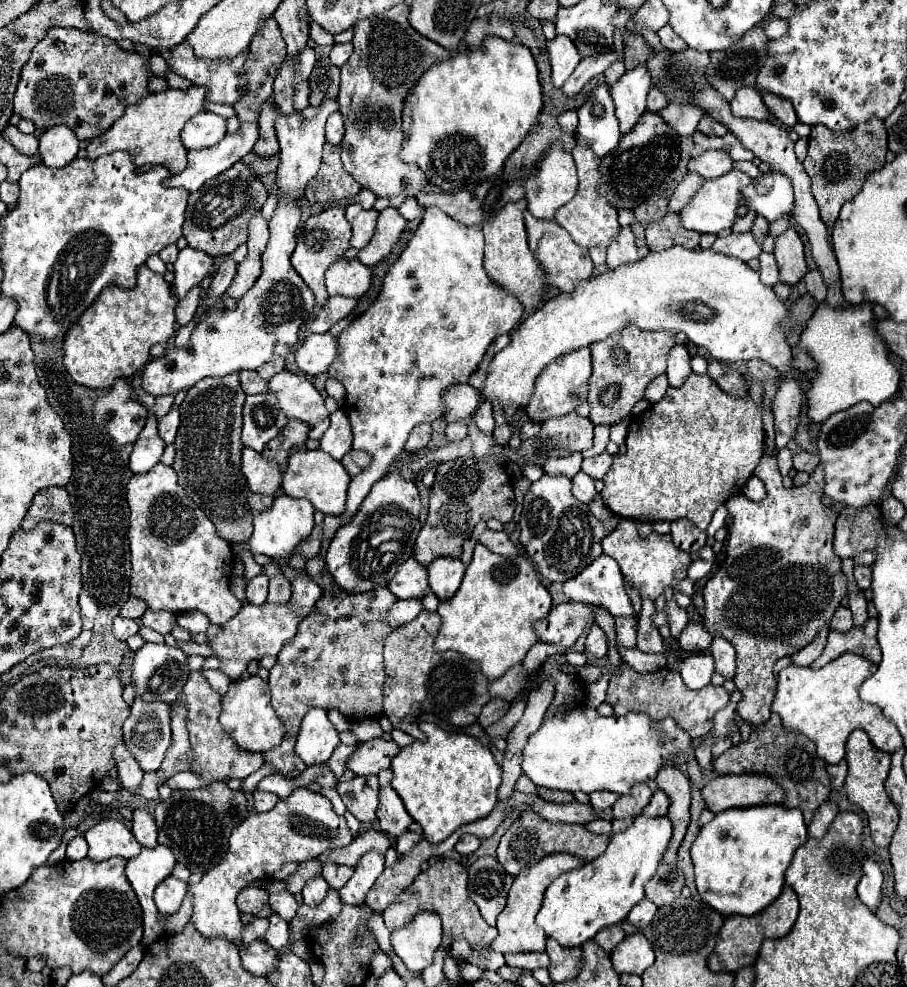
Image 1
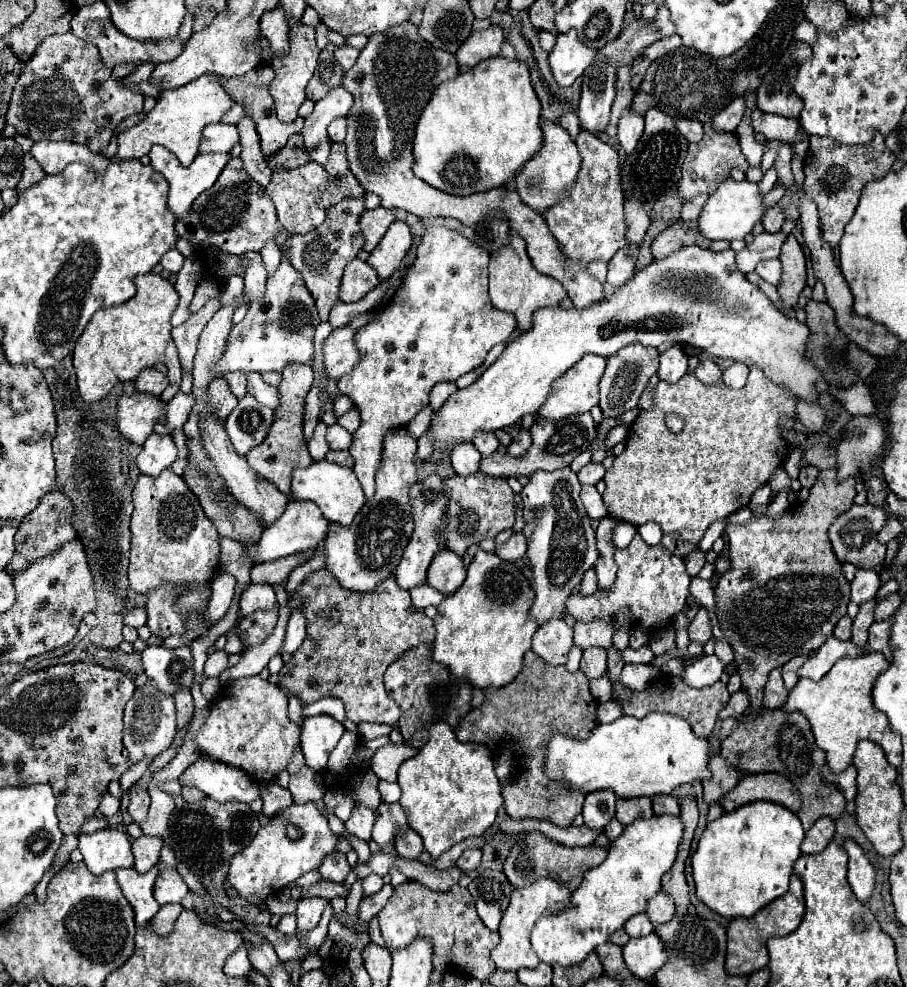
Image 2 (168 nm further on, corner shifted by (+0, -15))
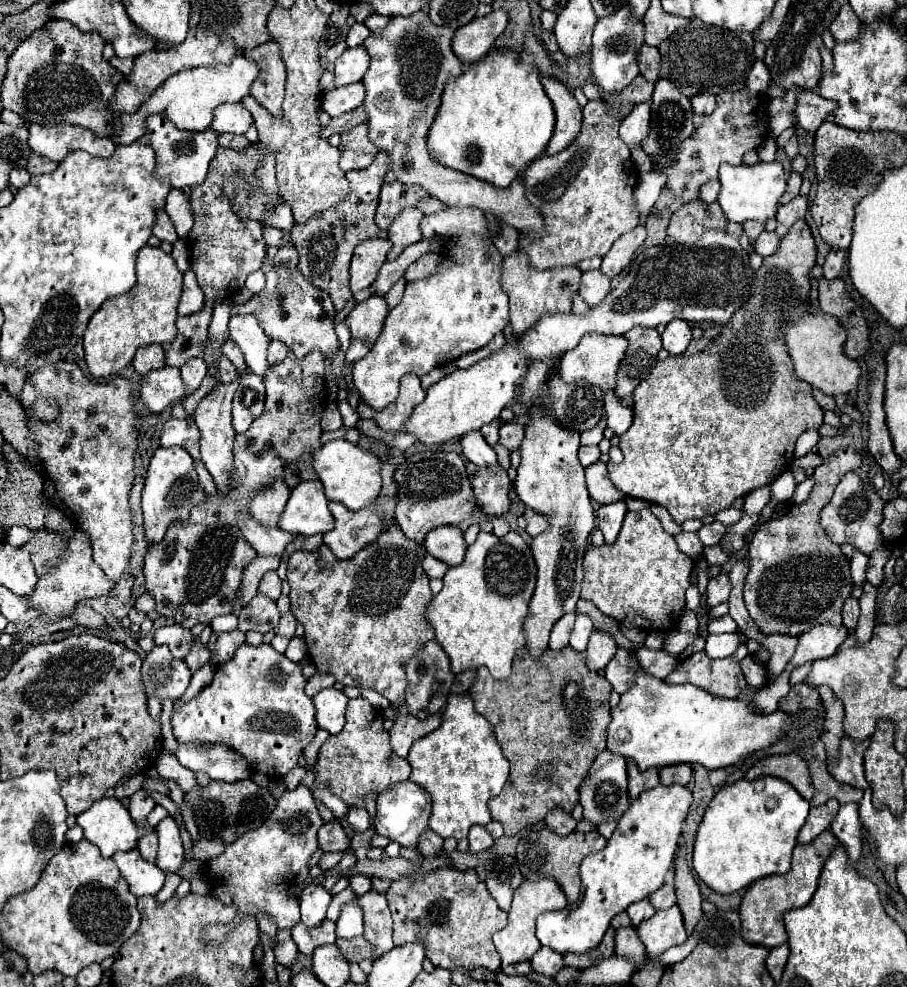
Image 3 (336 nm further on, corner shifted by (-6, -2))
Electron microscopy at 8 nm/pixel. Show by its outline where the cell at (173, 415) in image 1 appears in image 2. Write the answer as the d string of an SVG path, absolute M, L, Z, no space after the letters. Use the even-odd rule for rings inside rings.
M178 392L168 404L166 404L166 412L164 412L164 422L166 422L166 428L168 428L168 434L172 434L174 430L180 430L186 420L188 420L188 414L194 406L194 396L190 394L182 394Z

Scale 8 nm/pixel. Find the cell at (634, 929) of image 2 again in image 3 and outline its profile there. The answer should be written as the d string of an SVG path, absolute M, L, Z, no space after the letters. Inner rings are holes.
M642 899L642 901L634 903L634 905L630 905L630 907L626 909L626 913L628 913L630 921L632 921L632 927L638 927L644 919L648 919L650 915L654 915L656 909L650 905L648 899Z

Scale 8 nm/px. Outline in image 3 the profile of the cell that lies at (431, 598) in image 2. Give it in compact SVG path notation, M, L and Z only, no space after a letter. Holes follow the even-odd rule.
M426 555L426 557L424 557L422 567L424 567L424 571L426 571L426 575L428 575L430 579L442 579L444 573L446 573L446 569L448 569L448 565L446 565L444 561L434 559L432 555Z

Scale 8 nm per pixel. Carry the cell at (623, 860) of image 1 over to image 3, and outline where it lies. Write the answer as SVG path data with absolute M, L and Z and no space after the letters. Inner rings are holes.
M658 785L646 789L630 803L618 821L616 831L602 851L590 853L580 863L582 895L580 901L552 913L542 913L536 919L536 937L542 945L556 953L588 953L598 947L614 915L630 903L642 901L652 891L662 887L666 873L672 869L674 853L682 833L682 823L692 805L692 791L684 785Z

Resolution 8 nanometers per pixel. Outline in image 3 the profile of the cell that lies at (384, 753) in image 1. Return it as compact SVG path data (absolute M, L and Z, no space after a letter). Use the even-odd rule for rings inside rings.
M434 713L428 715L426 719L418 719L416 715L398 715L394 721L394 727L390 729L390 743L392 749L400 755L400 757L408 757L408 751L412 747L412 743L416 739L420 739L422 735L438 729L438 725L442 723L442 715Z

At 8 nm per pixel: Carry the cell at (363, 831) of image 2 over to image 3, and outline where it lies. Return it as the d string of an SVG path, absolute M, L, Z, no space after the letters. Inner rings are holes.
M352 807L346 815L346 821L356 833L364 833L370 827L370 817L364 807Z

